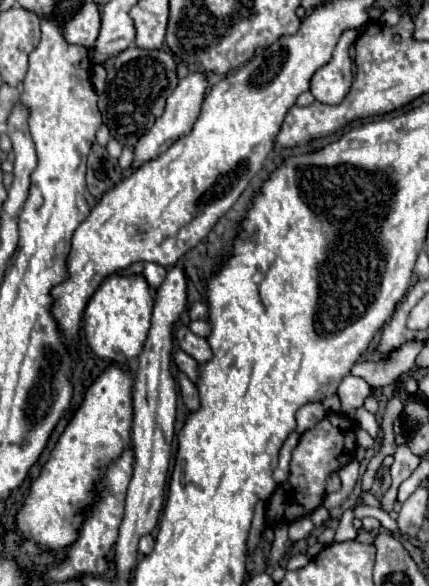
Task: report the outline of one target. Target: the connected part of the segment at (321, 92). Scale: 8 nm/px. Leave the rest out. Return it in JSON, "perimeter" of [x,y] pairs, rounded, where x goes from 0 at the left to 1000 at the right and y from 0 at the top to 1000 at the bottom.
{"perimeter":[[[828,51],[800,55],[790,75],[776,89],[772,106],[748,113],[725,133],[725,160],[734,171],[758,177],[790,177],[818,150],[823,116],[814,99],[814,78],[828,72]]]}

